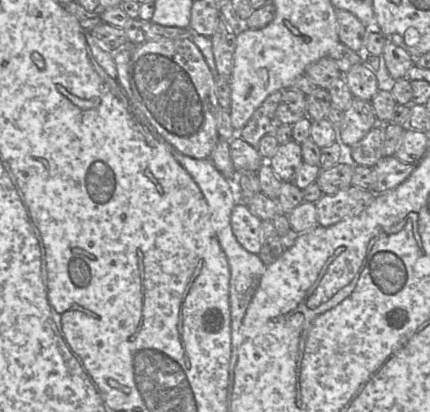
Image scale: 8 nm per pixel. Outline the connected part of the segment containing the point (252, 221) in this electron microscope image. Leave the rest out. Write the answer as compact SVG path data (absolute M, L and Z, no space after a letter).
M237 202L232 210L231 227L234 236L244 249L256 255L261 250L261 221L242 202Z

